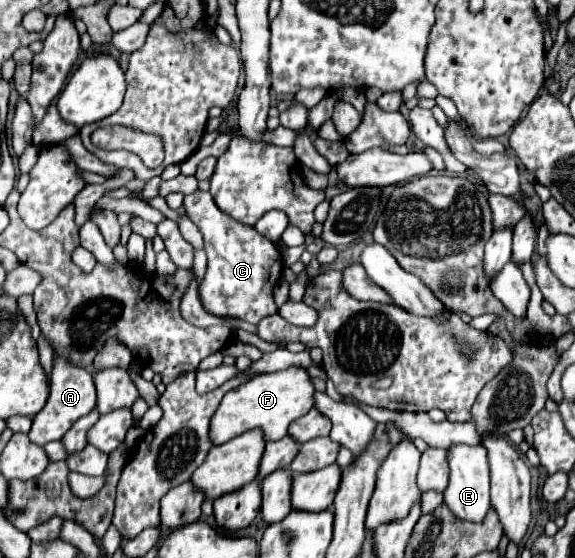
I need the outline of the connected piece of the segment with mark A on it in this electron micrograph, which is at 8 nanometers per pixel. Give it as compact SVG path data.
M54 358L54 370L50 378L50 396L46 406L36 414L28 436L38 446L44 446L52 440L60 440L78 418L90 414L90 410L94 408L96 408L96 388L94 388L92 374L86 372L84 368L76 368L68 364L64 358Z

